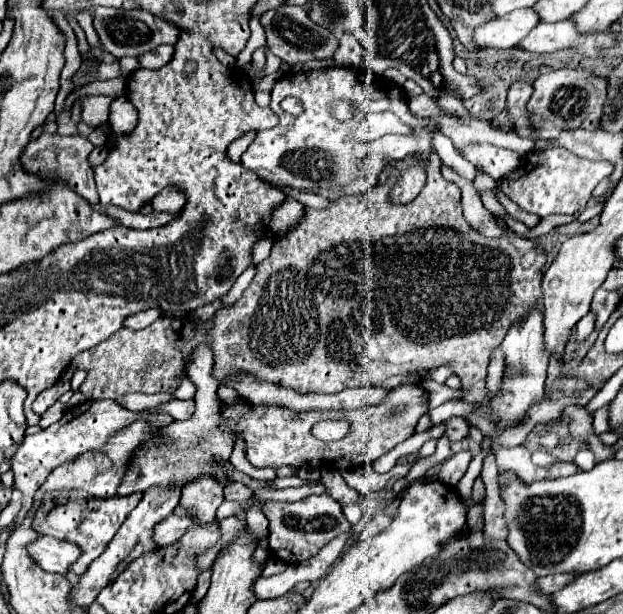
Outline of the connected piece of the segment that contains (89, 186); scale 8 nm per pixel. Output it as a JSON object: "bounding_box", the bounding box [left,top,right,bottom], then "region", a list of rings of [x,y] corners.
{"bounding_box":[20,135,98,203],"region":[[[40,135],[36,141],[30,141],[20,157],[22,167],[30,175],[40,175],[40,177],[62,177],[78,195],[86,197],[90,203],[98,203],[98,192],[96,181],[94,181],[94,169],[88,163],[88,157],[95,146],[80,135]]]}

